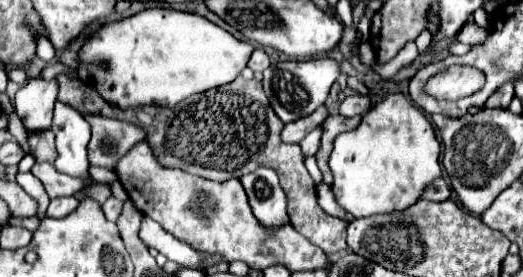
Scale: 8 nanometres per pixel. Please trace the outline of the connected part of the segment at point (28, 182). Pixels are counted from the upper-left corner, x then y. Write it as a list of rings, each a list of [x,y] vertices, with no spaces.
[[[27,172],[27,174],[17,174],[17,182],[19,182],[19,186],[29,194],[29,196],[33,196],[37,202],[39,202],[39,218],[45,218],[45,210],[47,210],[47,206],[49,206],[49,196],[47,196],[47,192],[45,192],[45,188],[43,188],[43,184],[31,174],[31,172]]]

